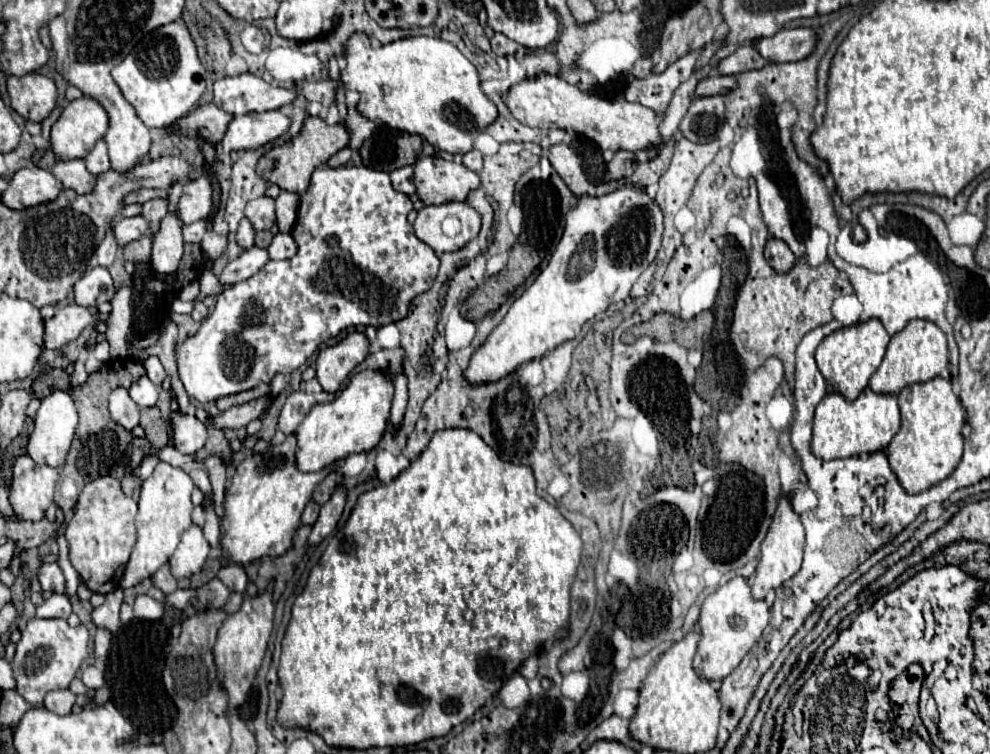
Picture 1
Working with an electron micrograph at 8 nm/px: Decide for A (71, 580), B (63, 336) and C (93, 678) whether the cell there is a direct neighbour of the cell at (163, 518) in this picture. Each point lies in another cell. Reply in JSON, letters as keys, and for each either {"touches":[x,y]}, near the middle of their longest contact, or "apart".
{"A":"apart","B":"apart","C":"apart"}

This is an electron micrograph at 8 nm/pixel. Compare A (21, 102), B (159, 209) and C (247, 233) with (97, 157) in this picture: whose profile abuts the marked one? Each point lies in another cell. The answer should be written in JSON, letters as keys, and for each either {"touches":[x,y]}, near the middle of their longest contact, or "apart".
{"A":"apart","B":"apart","C":"apart"}

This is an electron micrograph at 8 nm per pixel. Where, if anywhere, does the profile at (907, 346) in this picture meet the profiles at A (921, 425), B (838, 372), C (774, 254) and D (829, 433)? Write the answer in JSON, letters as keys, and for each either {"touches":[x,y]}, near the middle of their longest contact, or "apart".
{"A":{"touches":[920,381]},"B":{"touches":[881,362]},"C":"apart","D":{"touches":[881,392]}}

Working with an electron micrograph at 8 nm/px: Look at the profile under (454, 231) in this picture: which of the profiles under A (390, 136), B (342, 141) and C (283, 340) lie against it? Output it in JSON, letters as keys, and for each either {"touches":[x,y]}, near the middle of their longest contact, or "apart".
{"A":"apart","B":"apart","C":{"touches":[424,242]}}

